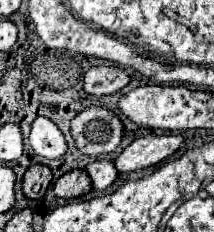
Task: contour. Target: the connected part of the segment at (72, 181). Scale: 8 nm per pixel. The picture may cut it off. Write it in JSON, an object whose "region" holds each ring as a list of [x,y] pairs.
{"region":[[[71,170],[53,182],[53,192],[59,198],[79,198],[91,190],[91,180],[85,170]]]}

